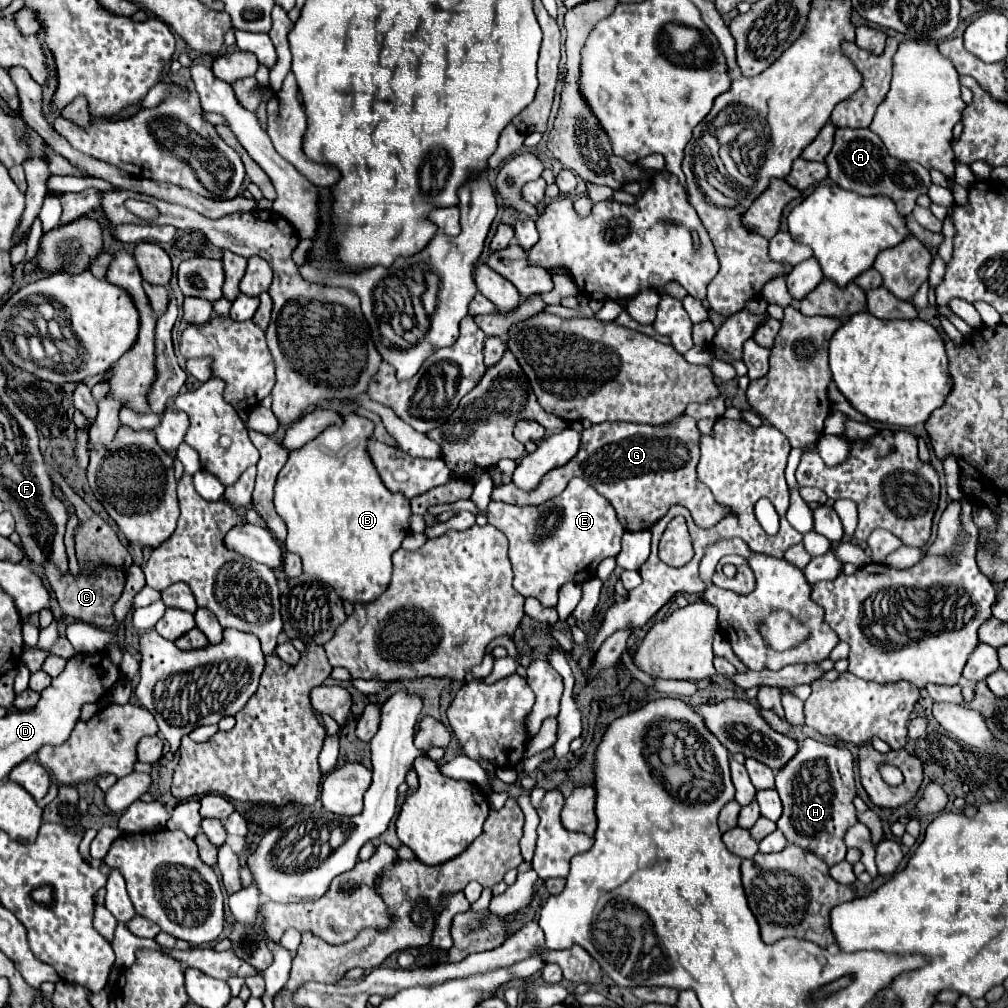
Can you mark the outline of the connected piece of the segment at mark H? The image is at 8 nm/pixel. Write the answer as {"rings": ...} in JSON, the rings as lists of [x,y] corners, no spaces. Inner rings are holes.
{"rings":[[[805,739],[801,741],[799,753],[775,775],[775,781],[775,789],[783,801],[783,815],[777,821],[777,829],[785,833],[789,843],[819,855],[829,867],[841,863],[847,853],[843,841],[845,831],[857,823],[853,807],[855,777],[851,751],[823,741]]]}

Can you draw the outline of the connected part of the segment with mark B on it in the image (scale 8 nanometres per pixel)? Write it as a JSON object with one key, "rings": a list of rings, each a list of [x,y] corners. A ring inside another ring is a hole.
{"rings":[[[353,413],[343,415],[343,425],[331,425],[331,427],[327,427],[321,435],[317,435],[305,447],[301,447],[299,451],[289,453],[289,461],[281,469],[281,473],[277,477],[277,483],[275,483],[275,509],[283,517],[283,521],[287,523],[287,529],[289,529],[289,535],[287,535],[287,541],[285,541],[287,551],[297,553],[303,559],[303,573],[313,575],[313,577],[319,577],[321,581],[329,583],[337,591],[337,595],[341,599],[347,599],[351,603],[355,603],[355,601],[369,603],[369,601],[377,599],[385,591],[385,587],[389,585],[389,579],[391,579],[391,555],[401,547],[401,541],[409,533],[409,517],[411,517],[409,501],[405,501],[405,497],[401,493],[391,493],[387,487],[383,487],[383,483],[381,483],[381,479],[379,479],[377,469],[373,467],[373,463],[365,463],[365,439],[369,439],[371,433],[373,433],[373,423],[369,419],[357,417]]]}

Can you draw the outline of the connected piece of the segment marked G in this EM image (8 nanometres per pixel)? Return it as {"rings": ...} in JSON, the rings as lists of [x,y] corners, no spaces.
{"rings":[[[681,415],[661,427],[635,425],[635,423],[599,423],[583,431],[581,449],[577,451],[577,455],[567,465],[549,471],[533,491],[521,491],[515,483],[503,483],[499,489],[493,491],[491,499],[515,503],[515,505],[541,505],[551,497],[559,495],[573,477],[581,477],[589,485],[593,485],[613,505],[617,519],[625,527],[625,531],[651,529],[667,513],[671,505],[687,507],[691,511],[693,521],[697,521],[697,527],[709,529],[721,521],[723,507],[713,499],[709,487],[699,483],[695,477],[695,467],[699,461],[699,437],[701,433],[697,429],[697,421],[687,415]]]}

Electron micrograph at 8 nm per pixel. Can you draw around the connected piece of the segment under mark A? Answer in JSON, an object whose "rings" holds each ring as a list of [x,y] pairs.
{"rings":[[[837,129],[835,145],[825,159],[829,177],[843,189],[859,195],[887,195],[897,203],[897,211],[907,217],[915,207],[915,199],[925,195],[931,187],[931,177],[925,167],[913,161],[893,159],[881,139],[871,129]]]}

